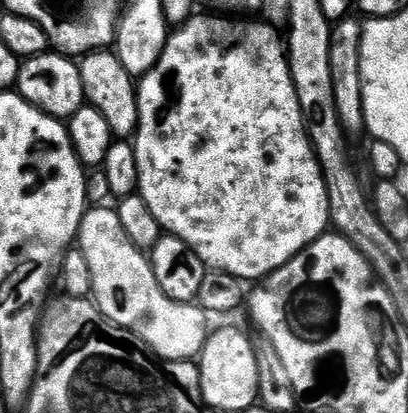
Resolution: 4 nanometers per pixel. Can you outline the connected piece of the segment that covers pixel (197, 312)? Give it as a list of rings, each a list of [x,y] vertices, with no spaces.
[[[87,209],[76,242],[81,254],[88,260],[88,268],[92,276],[93,301],[100,308],[100,312],[108,316],[108,320],[140,336],[166,362],[189,362],[201,355],[212,333],[211,319],[201,306],[180,303],[164,294],[164,289],[156,280],[156,272],[150,264],[149,257],[130,242],[128,232],[124,230],[124,224],[120,224],[117,209]]]

